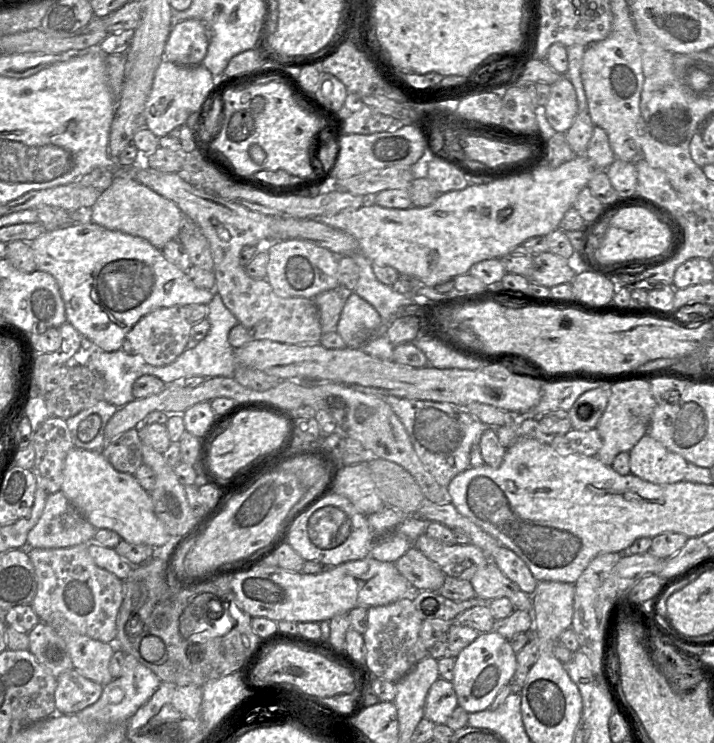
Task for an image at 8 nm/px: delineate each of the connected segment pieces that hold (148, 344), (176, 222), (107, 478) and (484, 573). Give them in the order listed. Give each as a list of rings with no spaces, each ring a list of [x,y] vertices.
[[[175,305],[155,309],[143,316],[127,333],[121,350],[133,356],[141,356],[153,366],[168,365],[186,350],[192,326],[187,319],[185,306]]]
[[[115,177],[94,205],[86,211],[86,220],[109,230],[144,238],[160,250],[167,242],[177,238],[184,227],[185,218],[187,217],[177,205],[139,183],[133,177]]]
[[[72,448],[64,462],[61,491],[96,529],[112,530],[119,534],[122,540],[137,545],[159,547],[170,539],[163,523],[155,514],[150,494],[141,487],[133,474],[117,471],[101,452]]]
[[[490,561],[470,579],[476,596],[482,600],[508,598],[515,610],[532,612],[532,598],[509,580],[499,568]]]

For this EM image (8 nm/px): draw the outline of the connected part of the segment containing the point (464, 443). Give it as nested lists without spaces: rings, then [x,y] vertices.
[[[379,396],[386,402],[403,423],[414,450],[435,480],[444,488],[447,488],[450,481],[459,473],[470,467],[470,450],[474,444],[479,444],[483,432],[490,426],[481,422],[466,408],[446,402],[434,402],[428,400],[406,399],[396,396]]]

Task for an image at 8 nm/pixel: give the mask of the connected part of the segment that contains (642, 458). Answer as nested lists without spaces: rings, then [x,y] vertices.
[[[645,434],[629,451],[630,473],[654,484],[671,484],[684,480],[687,461]]]

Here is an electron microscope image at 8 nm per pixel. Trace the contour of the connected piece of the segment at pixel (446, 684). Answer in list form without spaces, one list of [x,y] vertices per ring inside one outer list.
[[[439,677],[427,693],[424,717],[434,724],[445,724],[457,706],[458,699],[452,683]]]

